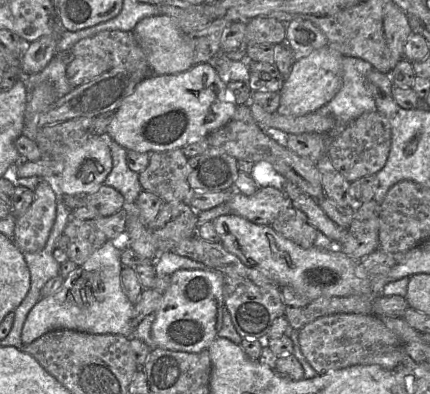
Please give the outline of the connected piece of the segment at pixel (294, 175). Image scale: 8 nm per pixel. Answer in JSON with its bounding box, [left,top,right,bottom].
[207,104,325,200]

